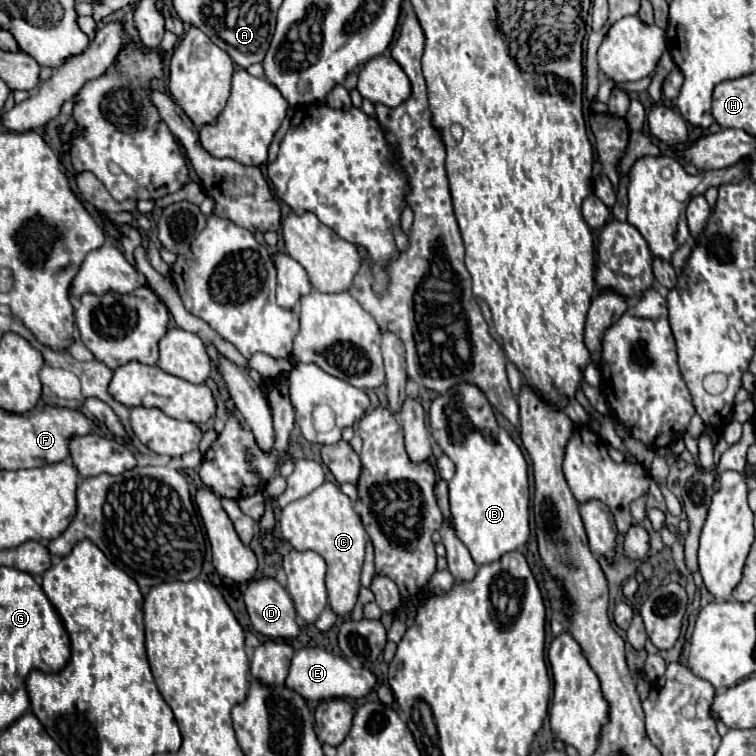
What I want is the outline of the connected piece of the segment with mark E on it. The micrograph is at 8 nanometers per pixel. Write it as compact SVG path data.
M303 647L295 651L295 655L291 657L285 685L295 693L299 693L303 699L315 699L315 701L331 699L331 697L359 699L373 689L375 675L369 669L353 669L343 657L335 657L323 649Z

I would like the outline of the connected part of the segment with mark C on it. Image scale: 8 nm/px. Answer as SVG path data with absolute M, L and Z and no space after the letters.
M325 481L319 489L309 493L303 499L297 499L283 507L279 517L279 533L291 543L297 551L315 551L327 563L327 595L329 605L335 615L347 617L359 595L359 575L365 559L367 533L359 521L359 515L353 511L353 505L347 495L339 491L335 483Z

